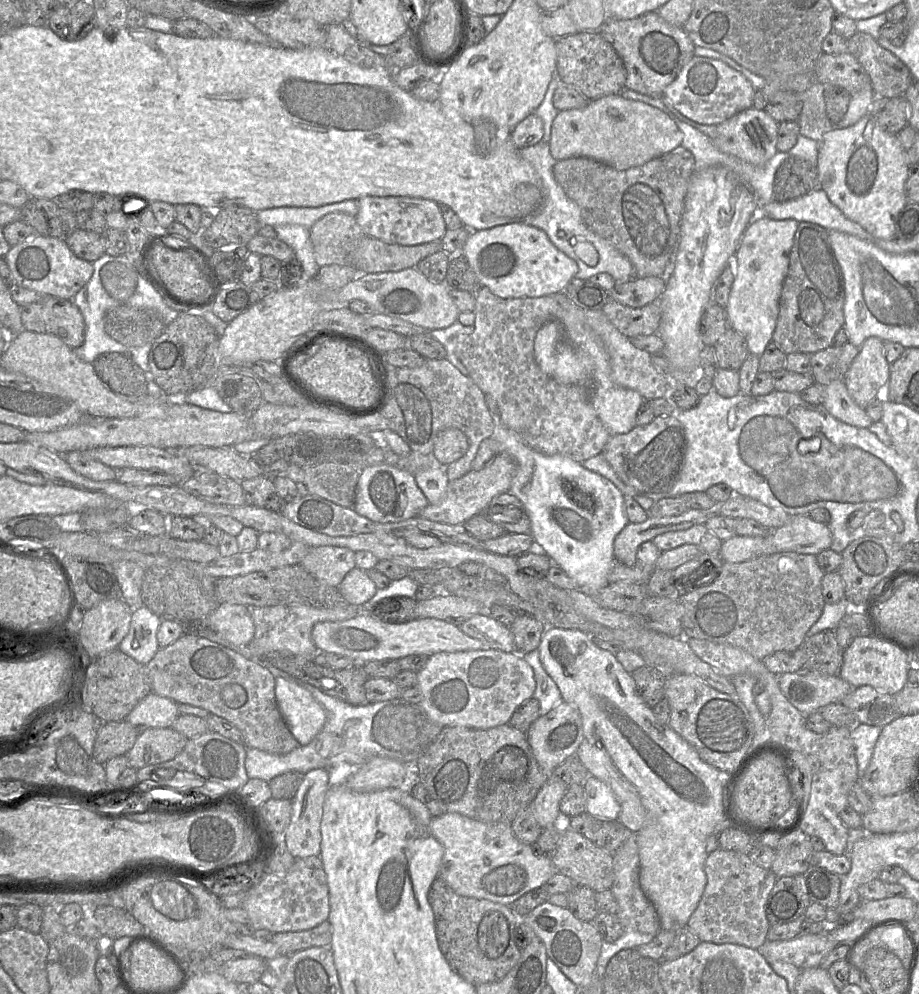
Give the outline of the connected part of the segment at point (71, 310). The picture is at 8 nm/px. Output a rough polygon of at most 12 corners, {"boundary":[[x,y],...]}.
{"boundary":[[44,297],[48,333],[72,349],[85,340],[73,298]]}

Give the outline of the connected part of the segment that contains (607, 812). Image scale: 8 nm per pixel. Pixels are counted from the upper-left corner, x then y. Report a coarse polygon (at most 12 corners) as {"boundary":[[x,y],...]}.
{"boundary":[[588,775],[582,787],[585,810],[619,818],[620,804],[607,784]]}

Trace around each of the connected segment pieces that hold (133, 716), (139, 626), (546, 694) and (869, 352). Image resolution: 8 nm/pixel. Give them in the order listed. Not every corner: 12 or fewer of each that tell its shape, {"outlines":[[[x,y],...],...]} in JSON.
{"outlines":[[[151,692],[125,720],[140,734],[171,727],[178,703]],[[133,610],[120,651],[147,665],[160,649],[162,622]],[[538,648],[521,656],[533,670],[539,716],[563,701]],[[869,337],[843,377],[865,409],[890,374],[884,341]]]}

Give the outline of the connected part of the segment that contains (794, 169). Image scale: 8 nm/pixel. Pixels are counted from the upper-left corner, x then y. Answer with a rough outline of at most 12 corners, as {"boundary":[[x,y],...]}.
{"boundary":[[795,156],[778,167],[773,200],[821,188],[817,165]]}

